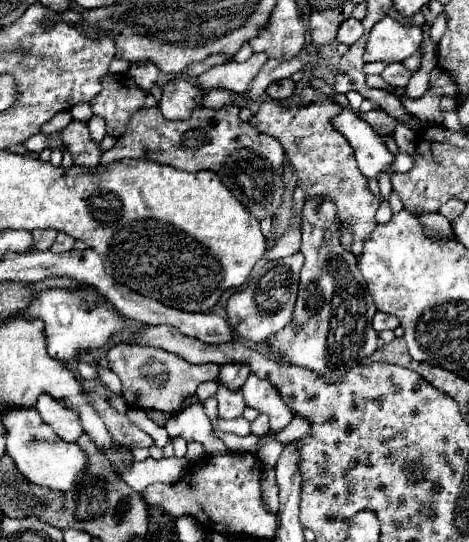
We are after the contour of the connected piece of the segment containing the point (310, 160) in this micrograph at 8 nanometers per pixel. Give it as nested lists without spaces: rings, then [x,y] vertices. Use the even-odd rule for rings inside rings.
[[[310,78],[308,84],[322,94],[316,102],[308,106],[282,106],[274,100],[266,100],[250,118],[250,124],[258,128],[258,132],[274,136],[282,144],[308,200],[332,200],[336,204],[338,220],[354,236],[350,252],[360,256],[364,238],[376,228],[374,214],[382,200],[368,190],[368,180],[362,176],[350,144],[342,134],[338,134],[336,128],[332,128],[332,118],[342,112],[342,106],[334,102],[336,92],[320,78]]]

